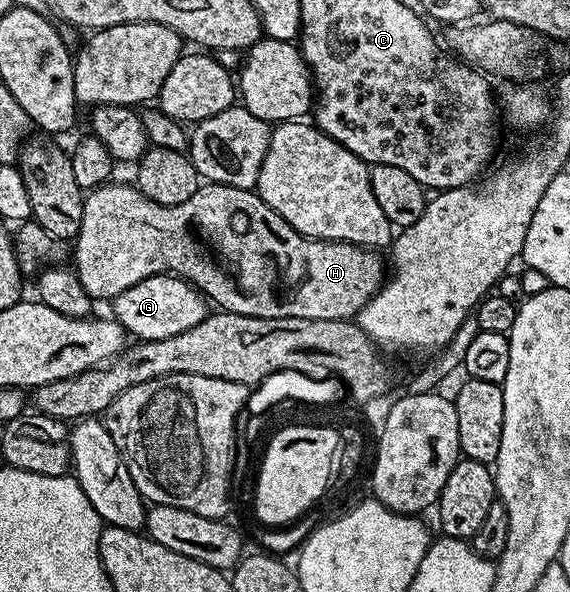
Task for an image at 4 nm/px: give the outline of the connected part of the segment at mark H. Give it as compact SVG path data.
M108 181L101 187L95 188L94 191L86 192L84 198L84 216L81 218L80 231L77 233L73 240L73 247L75 247L75 264L73 264L73 270L78 275L81 285L85 285L85 293L91 295L92 300L99 301L99 299L107 299L107 301L113 301L121 293L125 293L125 289L129 289L133 285L137 285L141 281L145 281L149 277L154 275L166 275L168 273L180 278L187 280L188 283L194 285L212 304L216 303L216 308L224 311L232 311L238 315L248 315L249 317L257 317L258 319L284 319L285 317L301 317L302 319L349 319L354 320L360 309L370 301L379 291L379 288L383 286L385 282L385 270L383 271L383 261L385 265L385 259L383 259L378 250L369 247L360 247L357 243L334 243L331 239L310 239L308 235L303 235L297 229L293 229L293 225L289 225L278 213L270 207L266 201L259 196L254 190L246 191L245 189L237 189L236 187L230 187L224 183L213 183L210 181L204 182L198 189L197 193L193 193L193 197L189 197L189 201L181 201L181 205L157 205L157 201L149 201L149 197L145 197L139 191L139 188L132 185L130 182L127 183L115 183L116 181Z

